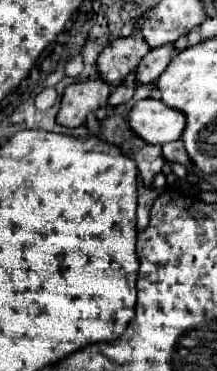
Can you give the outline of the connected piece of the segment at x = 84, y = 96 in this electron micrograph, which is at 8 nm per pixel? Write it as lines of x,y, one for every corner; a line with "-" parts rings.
103,78
75,82
65,88
57,122
67,128
81,126
87,120
87,114
93,112
97,118
105,118
107,100
111,86

